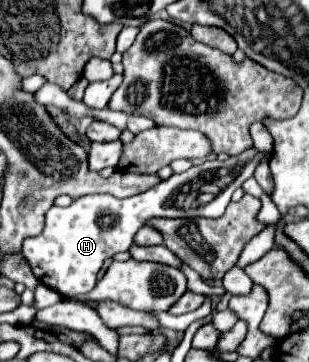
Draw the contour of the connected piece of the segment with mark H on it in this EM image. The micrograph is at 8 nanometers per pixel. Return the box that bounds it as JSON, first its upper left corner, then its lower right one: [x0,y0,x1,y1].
[22,146,270,296]

